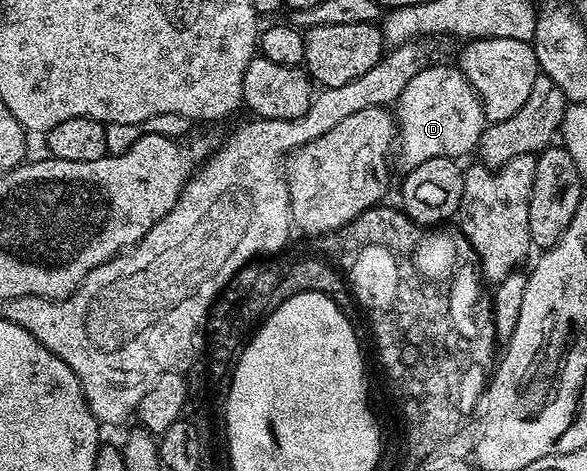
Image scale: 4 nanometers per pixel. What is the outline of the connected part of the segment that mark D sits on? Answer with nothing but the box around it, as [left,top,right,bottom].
[393,64,488,168]

